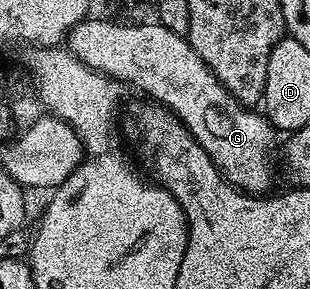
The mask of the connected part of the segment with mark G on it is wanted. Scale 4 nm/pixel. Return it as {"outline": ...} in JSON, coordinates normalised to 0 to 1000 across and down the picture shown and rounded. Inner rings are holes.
{"outline":[[[274,62],[255,69],[219,111],[213,163],[223,180],[239,183],[255,208],[277,228],[342,256],[358,277],[381,277],[403,294],[429,291],[452,318],[468,318],[468,336],[513,353],[542,374],[581,412],[584,422],[613,450],[613,464],[677,533],[690,574],[703,585],[713,609],[748,640],[771,651],[781,664],[803,671],[852,671],[868,661],[877,637],[877,550],[894,550],[897,498],[890,512],[890,474],[897,457],[881,443],[874,422],[835,384],[816,381],[803,363],[758,346],[703,284],[703,270],[626,187],[626,173],[606,152],[603,135],[555,107],[535,104],[510,76],[490,83],[371,83],[361,69],[297,69]]]}

